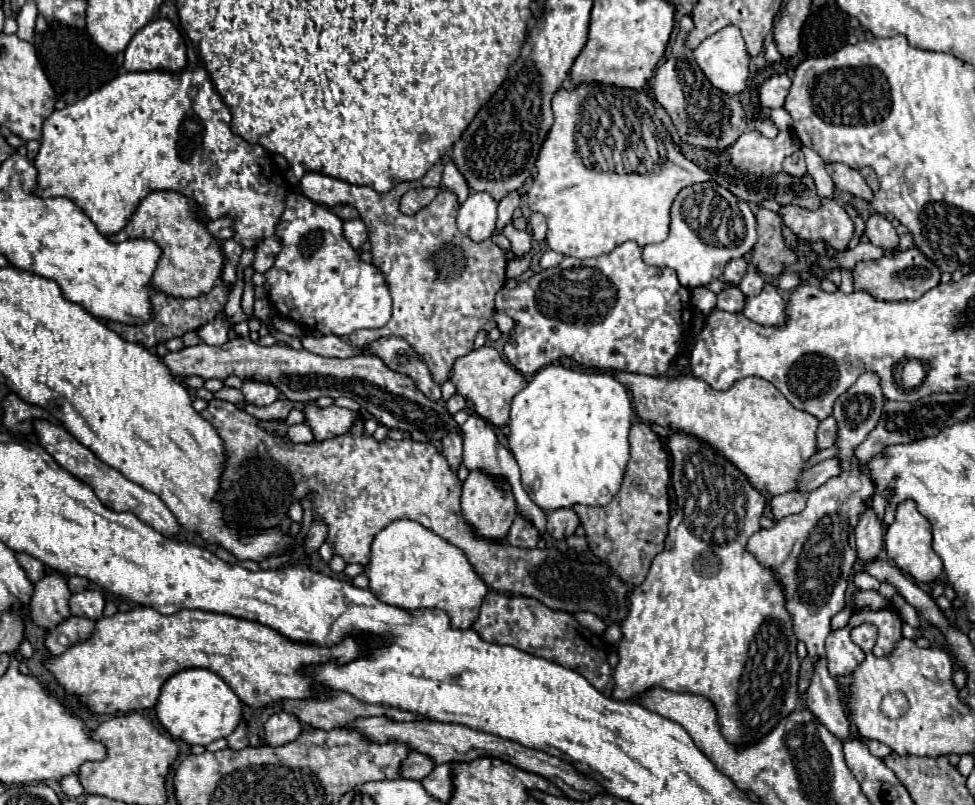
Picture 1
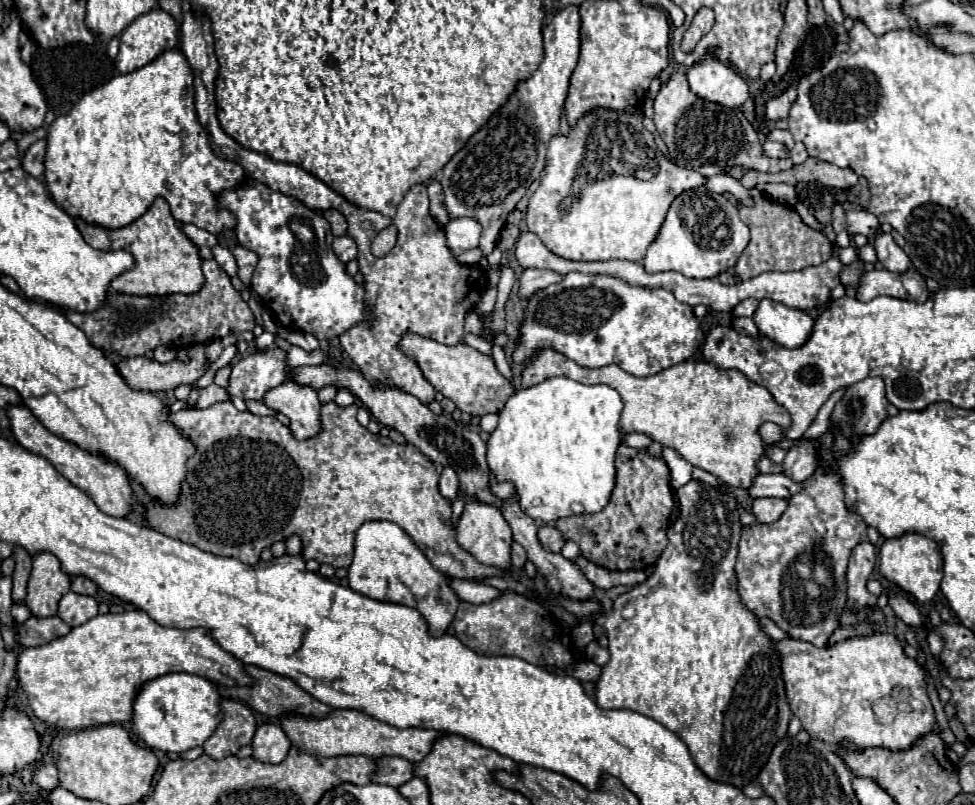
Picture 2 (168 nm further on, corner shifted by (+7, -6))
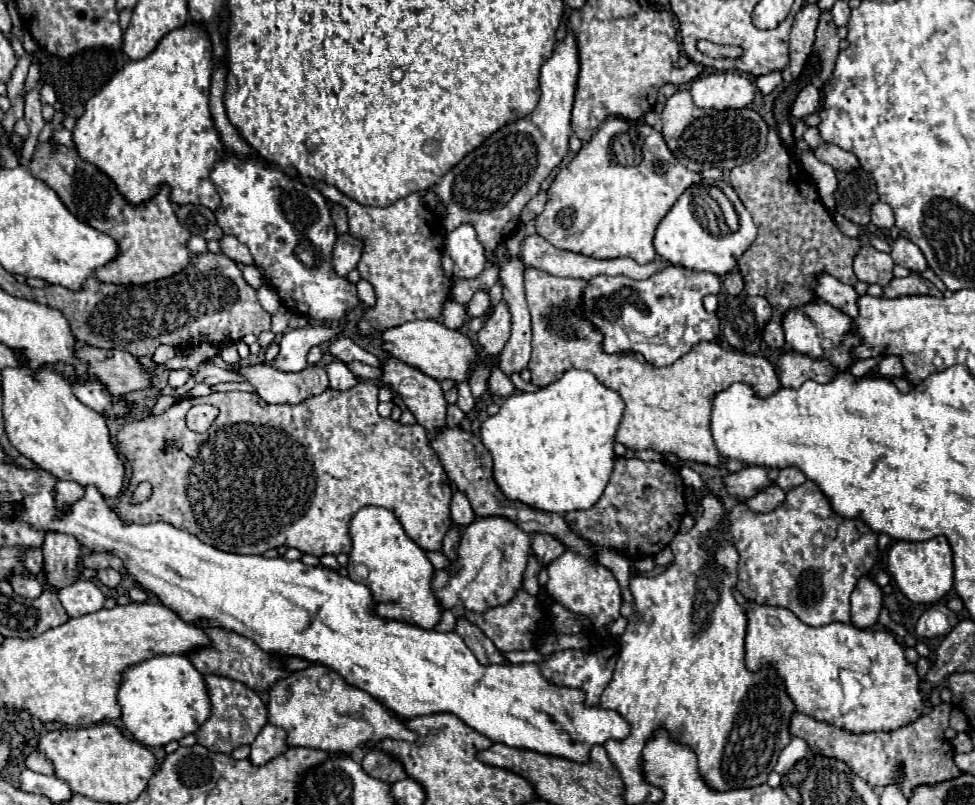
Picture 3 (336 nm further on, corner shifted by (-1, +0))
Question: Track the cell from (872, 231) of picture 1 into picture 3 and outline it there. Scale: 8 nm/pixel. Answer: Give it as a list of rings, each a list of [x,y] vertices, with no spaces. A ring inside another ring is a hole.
[[[901,236],[891,244],[891,258],[895,264],[909,268],[913,272],[923,272],[927,268],[927,262],[921,250],[911,240],[901,238]]]

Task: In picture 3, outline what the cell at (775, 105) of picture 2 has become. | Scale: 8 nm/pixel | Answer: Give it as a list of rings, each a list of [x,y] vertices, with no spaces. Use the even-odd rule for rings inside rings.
[[[809,84],[797,94],[797,98],[791,106],[791,114],[795,118],[801,118],[801,116],[807,116],[807,114],[813,114],[817,110],[817,106],[819,106],[819,90]]]

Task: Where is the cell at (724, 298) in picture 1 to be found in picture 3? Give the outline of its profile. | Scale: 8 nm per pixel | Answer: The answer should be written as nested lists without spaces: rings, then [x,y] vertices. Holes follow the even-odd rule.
[[[773,316],[767,322],[767,328],[763,328],[763,340],[771,348],[777,348],[777,350],[781,350],[785,346],[785,338],[783,338],[783,328],[781,328],[781,318],[779,316]]]

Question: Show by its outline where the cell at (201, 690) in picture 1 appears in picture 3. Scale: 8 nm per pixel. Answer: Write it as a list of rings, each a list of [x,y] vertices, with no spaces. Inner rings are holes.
[[[163,654],[131,666],[123,674],[117,700],[127,730],[139,742],[153,748],[195,734],[195,728],[207,720],[207,684],[203,684],[203,674],[195,670],[187,656]]]

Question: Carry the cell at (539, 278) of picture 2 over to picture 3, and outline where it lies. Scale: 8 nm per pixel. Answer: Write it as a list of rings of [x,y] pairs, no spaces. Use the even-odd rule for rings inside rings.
[[[525,268],[525,292],[529,302],[529,312],[531,312],[531,326],[533,326],[533,356],[529,360],[531,384],[543,388],[559,380],[563,372],[569,368],[589,370],[597,376],[601,384],[617,390],[623,396],[625,412],[615,436],[617,442],[633,450],[651,448],[661,454],[673,452],[683,460],[691,460],[691,462],[699,462],[707,466],[723,466],[725,460],[723,456],[719,456],[719,452],[715,452],[715,442],[711,440],[711,396],[715,396],[715,392],[723,392],[723,388],[727,388],[727,384],[735,384],[735,380],[747,380],[747,384],[751,384],[751,388],[755,388],[759,396],[771,396],[775,388],[781,388],[773,364],[761,356],[743,354],[735,350],[723,350],[715,342],[699,342],[675,364],[663,366],[663,368],[647,364],[641,354],[633,354],[633,352],[605,354],[601,350],[601,334],[577,312],[581,304],[583,288],[585,288],[585,280],[559,278],[537,268]]]

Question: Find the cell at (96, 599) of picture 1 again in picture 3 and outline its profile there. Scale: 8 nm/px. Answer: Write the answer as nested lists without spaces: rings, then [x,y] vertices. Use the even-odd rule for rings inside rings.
[[[77,580],[75,584],[59,590],[59,600],[71,618],[79,618],[101,610],[105,594],[91,580]]]

